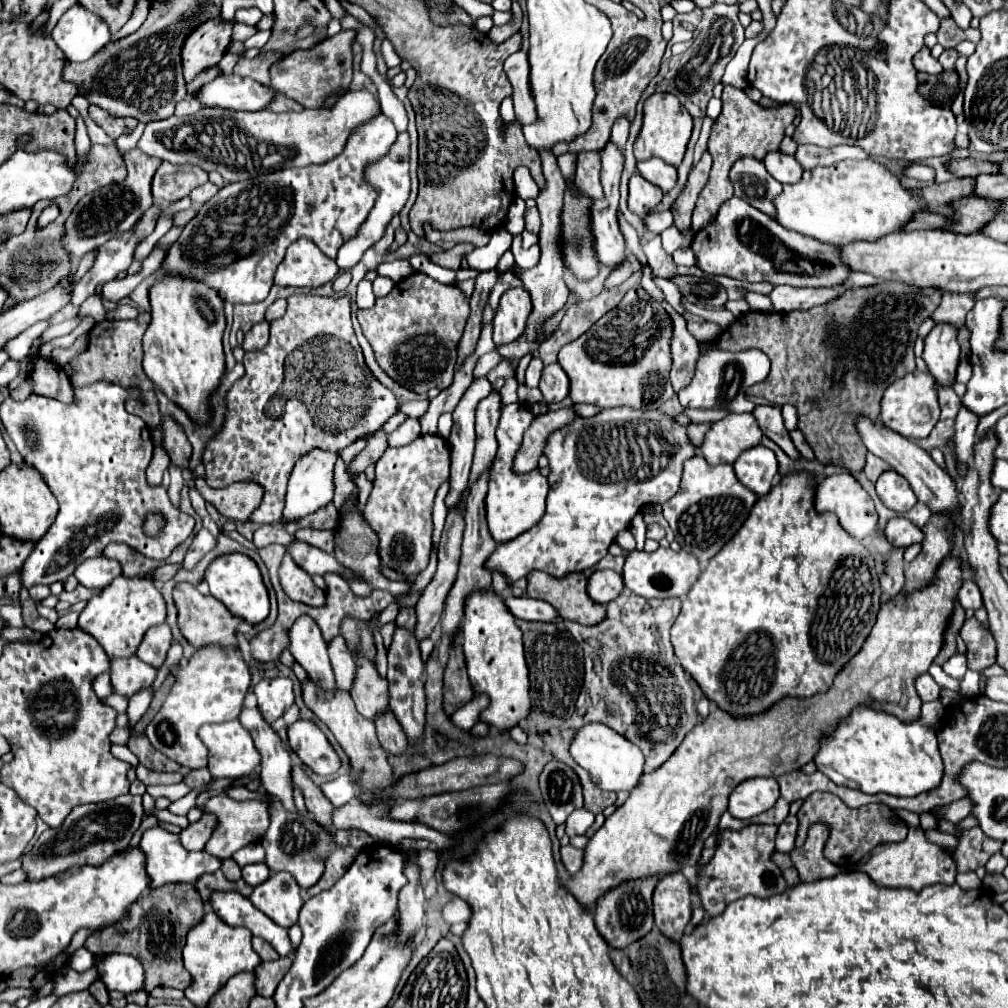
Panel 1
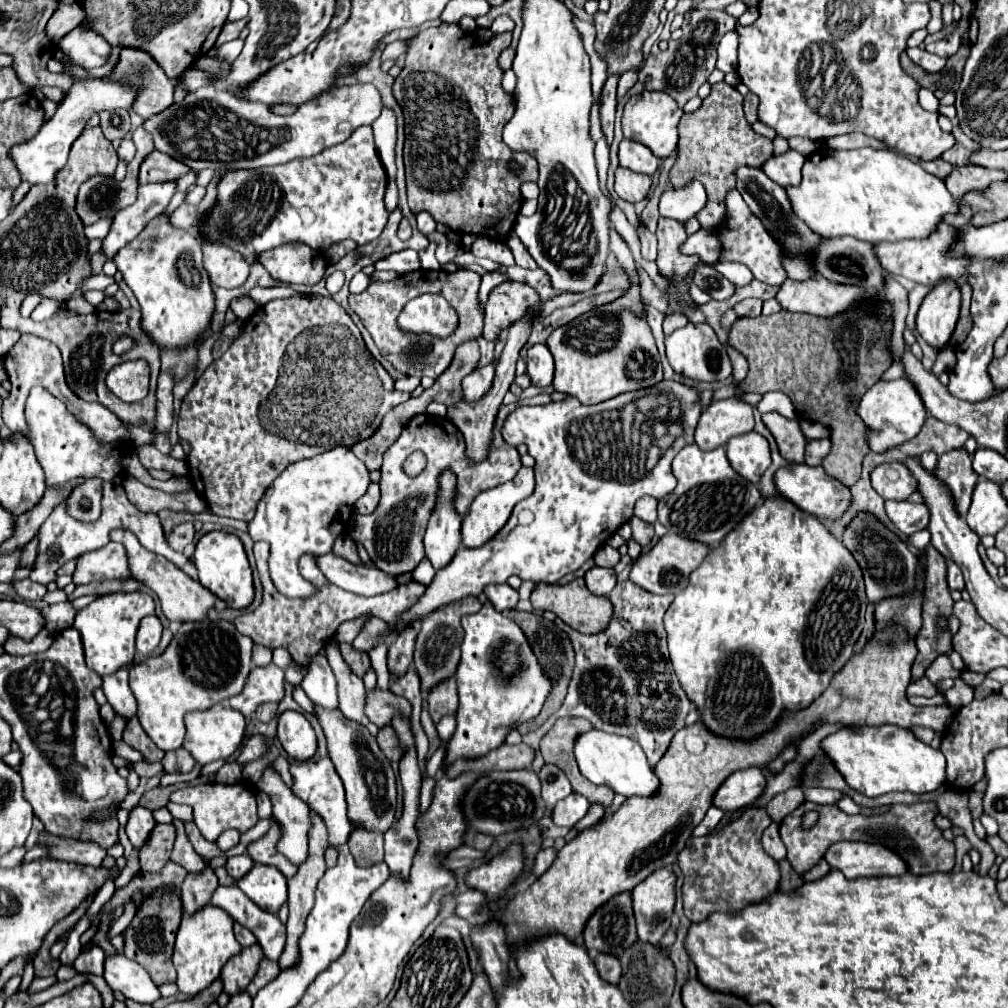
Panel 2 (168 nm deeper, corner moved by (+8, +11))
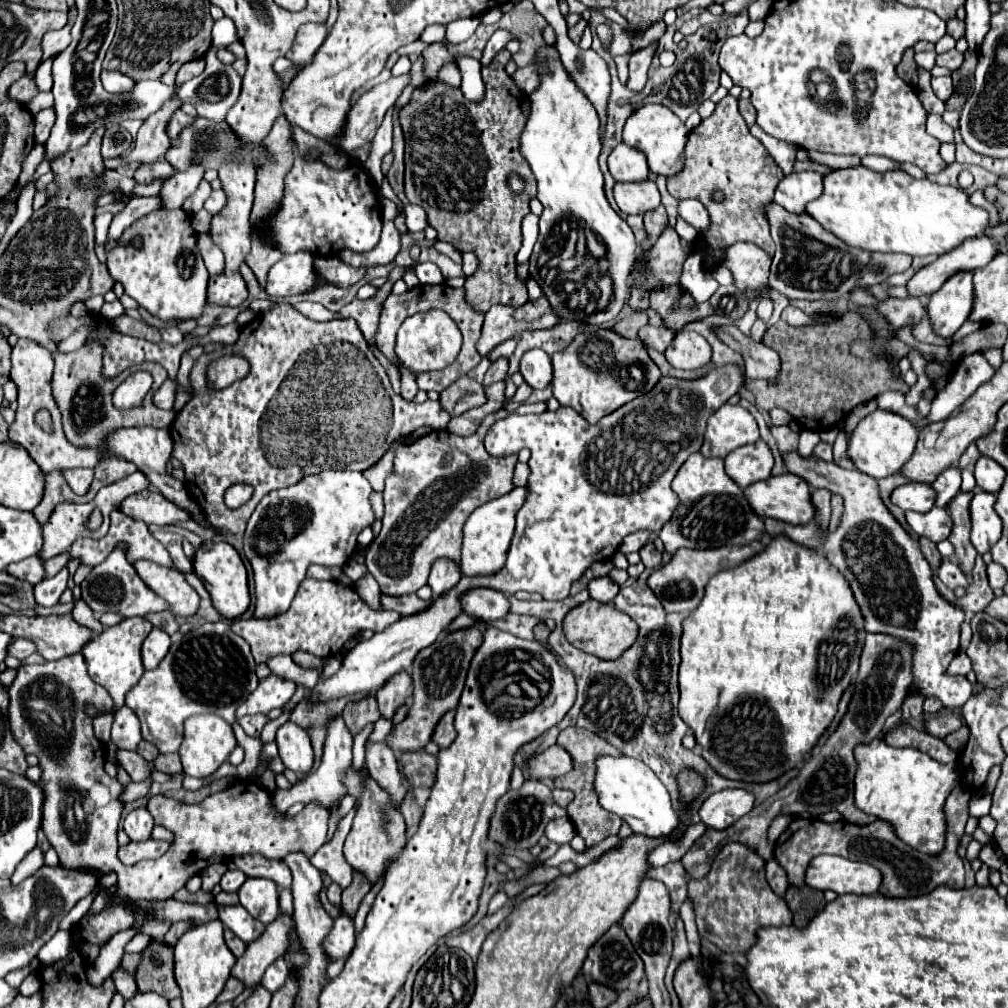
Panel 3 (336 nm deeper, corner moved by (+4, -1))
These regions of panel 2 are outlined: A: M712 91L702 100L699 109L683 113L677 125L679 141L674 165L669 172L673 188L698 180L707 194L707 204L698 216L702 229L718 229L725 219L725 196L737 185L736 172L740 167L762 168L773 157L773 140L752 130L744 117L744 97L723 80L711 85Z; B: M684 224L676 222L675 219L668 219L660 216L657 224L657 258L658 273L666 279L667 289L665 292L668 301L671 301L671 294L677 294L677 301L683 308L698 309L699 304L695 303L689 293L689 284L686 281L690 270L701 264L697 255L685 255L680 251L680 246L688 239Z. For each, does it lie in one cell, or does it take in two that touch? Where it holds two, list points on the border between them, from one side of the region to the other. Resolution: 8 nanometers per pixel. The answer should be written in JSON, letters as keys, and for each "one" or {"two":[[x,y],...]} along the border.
{"A":"one","B":"one"}

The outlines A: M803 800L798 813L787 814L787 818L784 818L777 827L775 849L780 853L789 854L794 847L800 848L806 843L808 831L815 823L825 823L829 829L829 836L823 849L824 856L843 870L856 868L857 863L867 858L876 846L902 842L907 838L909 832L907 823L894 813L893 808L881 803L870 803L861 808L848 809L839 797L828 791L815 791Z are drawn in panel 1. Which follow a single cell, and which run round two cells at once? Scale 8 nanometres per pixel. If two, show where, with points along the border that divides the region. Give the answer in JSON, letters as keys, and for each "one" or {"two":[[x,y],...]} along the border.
{"A":{"two":[[796,815],[798,826],[794,841],[795,846]]}}

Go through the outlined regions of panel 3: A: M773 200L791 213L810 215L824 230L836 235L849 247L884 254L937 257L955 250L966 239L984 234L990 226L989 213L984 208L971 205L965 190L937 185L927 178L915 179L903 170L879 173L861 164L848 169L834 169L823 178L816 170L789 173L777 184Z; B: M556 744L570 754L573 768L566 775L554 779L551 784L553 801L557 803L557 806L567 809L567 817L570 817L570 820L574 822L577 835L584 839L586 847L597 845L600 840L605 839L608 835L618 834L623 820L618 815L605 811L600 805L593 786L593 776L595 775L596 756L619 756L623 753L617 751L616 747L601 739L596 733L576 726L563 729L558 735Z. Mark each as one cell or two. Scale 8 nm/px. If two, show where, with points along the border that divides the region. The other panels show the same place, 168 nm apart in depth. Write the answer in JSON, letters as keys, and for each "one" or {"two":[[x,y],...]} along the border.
{"A":{"two":[[823,178],[820,194],[804,207],[805,212]]},"B":{"two":[[553,788],[566,788],[572,793],[573,798],[567,805],[567,808]]}}

